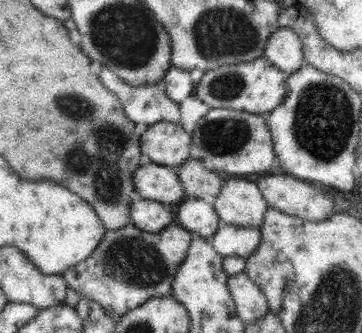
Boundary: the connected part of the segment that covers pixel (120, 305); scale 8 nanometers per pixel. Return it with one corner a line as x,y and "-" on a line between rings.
129,223
129,225
125,225
117,231
106,230
101,243
89,255
89,258
70,267
62,276
66,285
80,296
85,296
100,303
103,307
107,307
109,311
117,313
117,315
125,315
129,309
139,307
147,299
171,296
172,283
177,268
181,263
184,263
191,240
195,236
191,231
171,227
171,224
157,233
149,233
137,229
135,225

